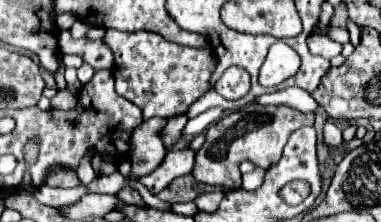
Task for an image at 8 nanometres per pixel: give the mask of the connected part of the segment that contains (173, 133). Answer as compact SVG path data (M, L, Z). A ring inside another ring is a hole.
M176 116L176 118L168 120L168 124L166 124L166 128L164 128L164 138L162 138L162 142L164 142L166 146L172 146L172 144L180 138L180 132L182 132L182 128L184 128L186 122L188 122L186 116Z

